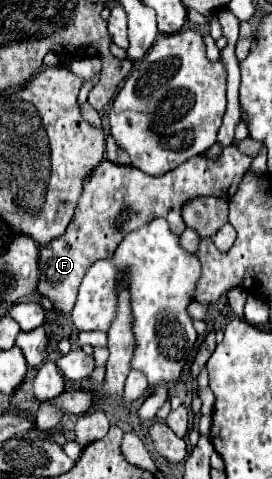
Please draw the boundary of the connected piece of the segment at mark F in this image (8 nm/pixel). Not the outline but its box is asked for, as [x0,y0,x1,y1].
[37,145,251,325]

